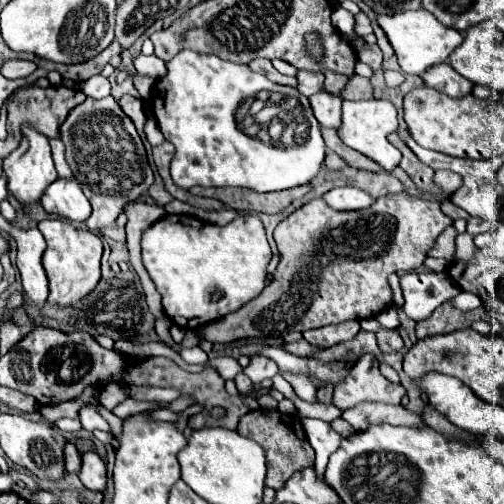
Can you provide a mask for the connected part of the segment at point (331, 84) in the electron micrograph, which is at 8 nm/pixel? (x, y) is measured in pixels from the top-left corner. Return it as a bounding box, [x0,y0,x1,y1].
[323,71,347,95]

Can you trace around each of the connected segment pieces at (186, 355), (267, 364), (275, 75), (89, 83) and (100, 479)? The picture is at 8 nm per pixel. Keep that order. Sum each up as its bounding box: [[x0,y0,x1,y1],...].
[[181,347,207,364],[243,355,279,385],[249,59,297,87],[77,75,111,99],[77,451,107,491]]

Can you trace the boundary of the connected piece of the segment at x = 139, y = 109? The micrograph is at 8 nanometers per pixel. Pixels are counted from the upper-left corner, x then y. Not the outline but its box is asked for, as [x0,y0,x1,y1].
[119,97,155,166]

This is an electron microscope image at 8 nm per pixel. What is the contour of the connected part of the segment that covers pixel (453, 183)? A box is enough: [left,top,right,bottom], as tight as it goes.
[435,171,461,193]

